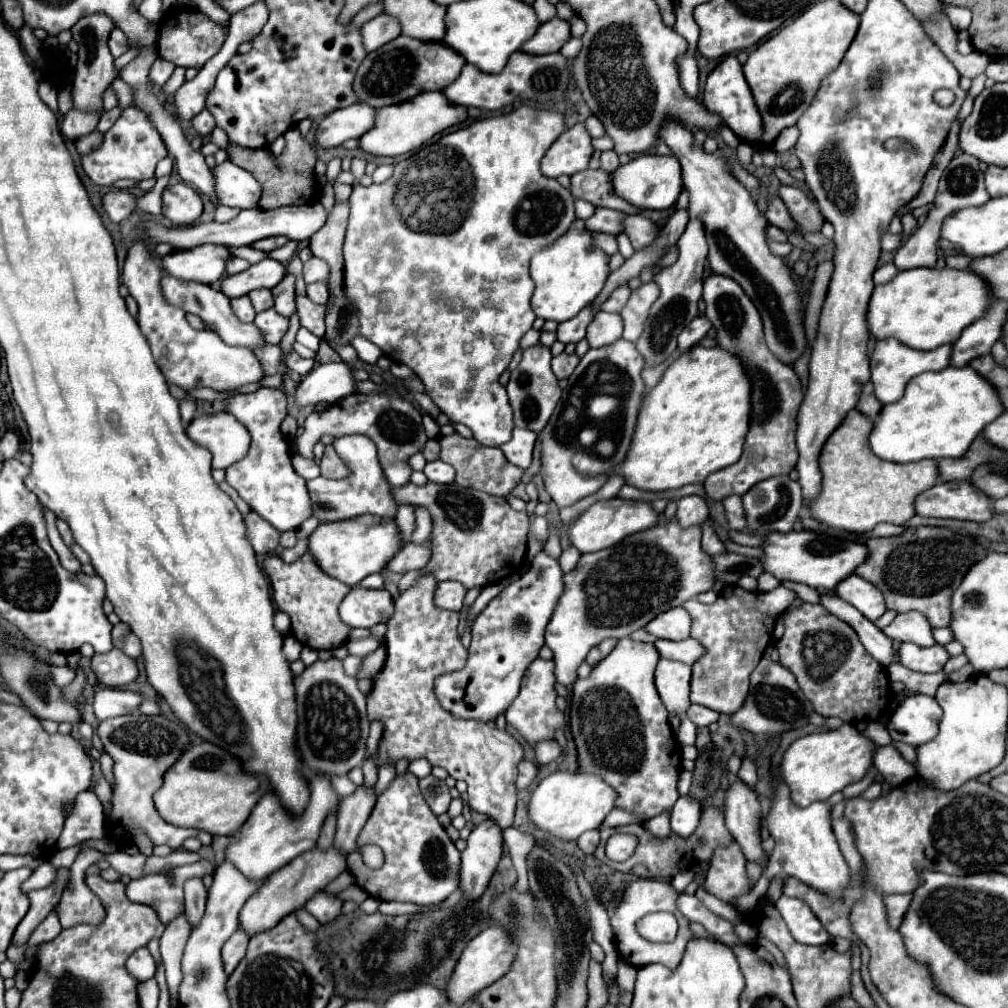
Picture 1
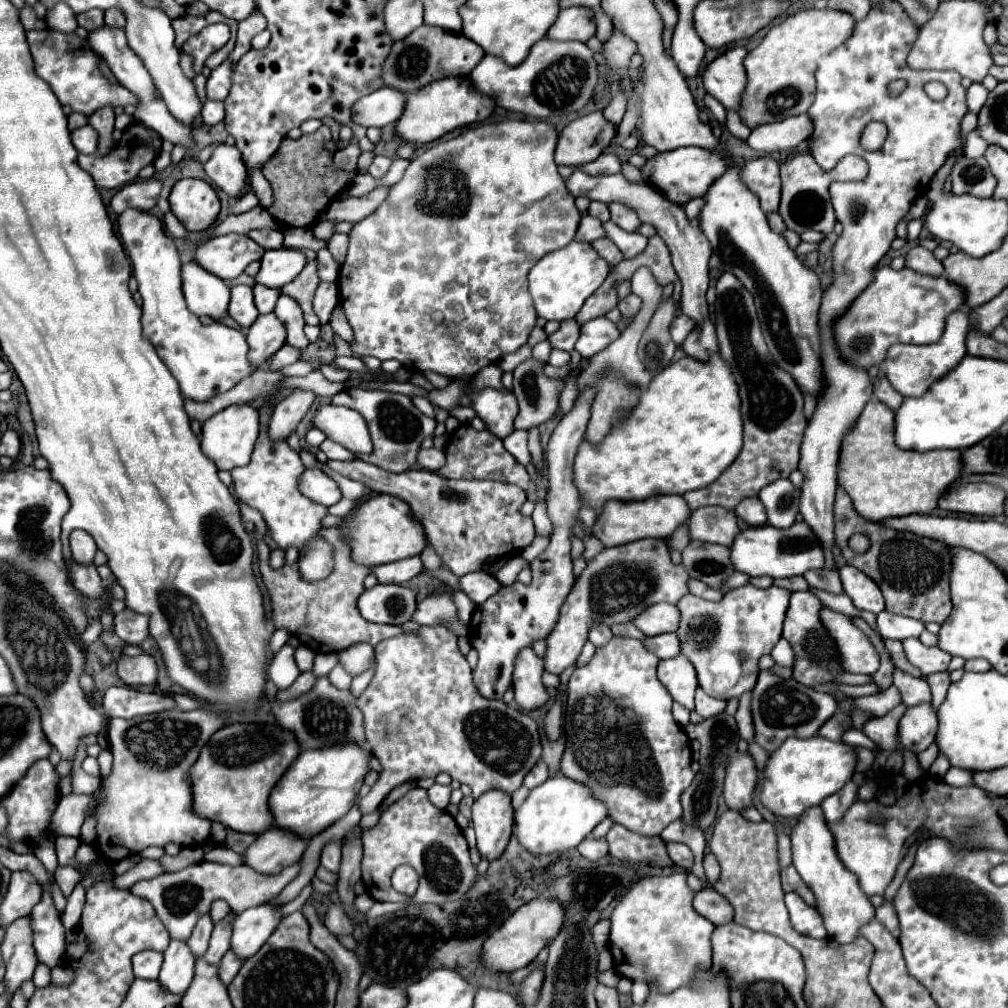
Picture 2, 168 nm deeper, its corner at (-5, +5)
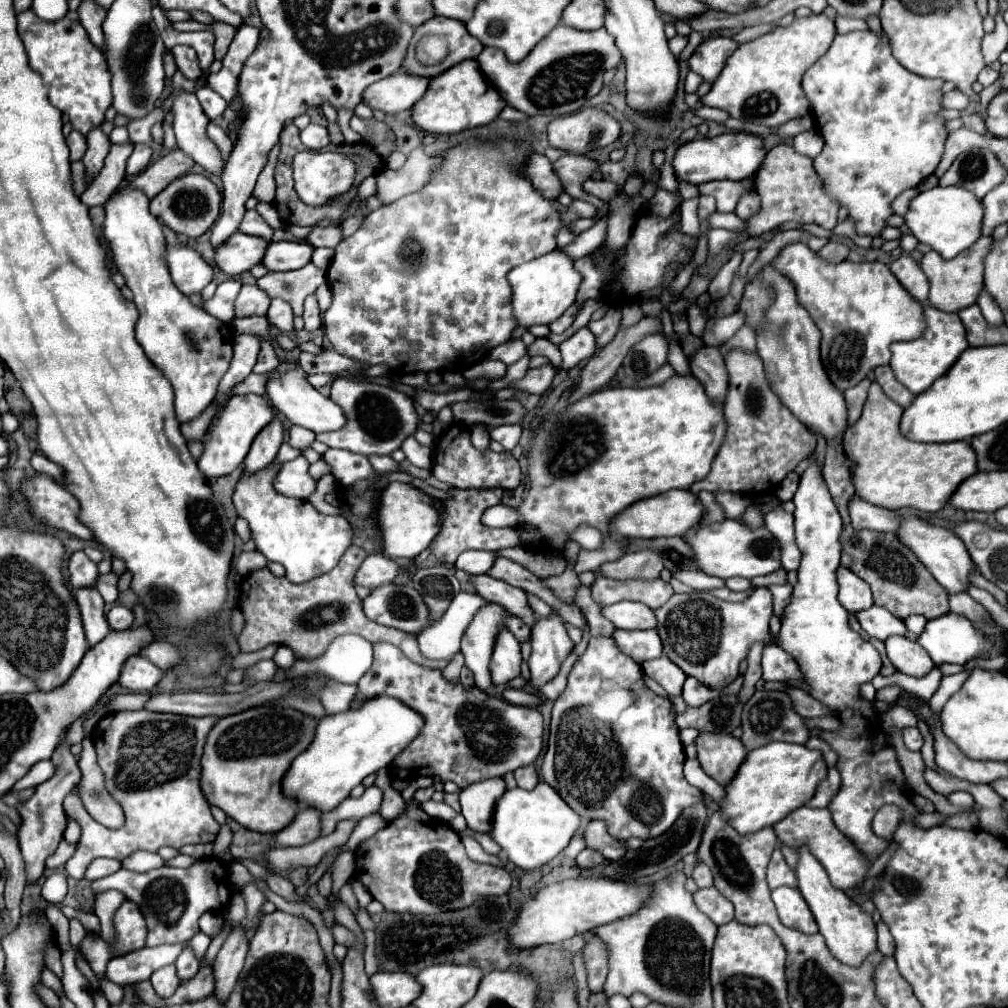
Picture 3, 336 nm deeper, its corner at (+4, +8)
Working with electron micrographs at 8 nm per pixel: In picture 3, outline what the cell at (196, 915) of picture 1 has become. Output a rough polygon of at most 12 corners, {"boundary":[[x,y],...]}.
{"boundary":[[190,948],[178,956],[180,982],[194,978],[200,970]]}

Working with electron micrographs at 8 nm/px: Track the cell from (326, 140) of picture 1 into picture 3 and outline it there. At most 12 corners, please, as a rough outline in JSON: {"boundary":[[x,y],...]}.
{"boundary":[[400,70],[368,86],[362,100],[384,114],[410,110],[430,78]]}

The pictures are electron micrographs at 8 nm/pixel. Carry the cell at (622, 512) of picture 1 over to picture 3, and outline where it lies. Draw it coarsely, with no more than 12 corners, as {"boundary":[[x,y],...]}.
{"boundary":[[690,490],[634,502],[614,538],[684,536],[706,508]]}

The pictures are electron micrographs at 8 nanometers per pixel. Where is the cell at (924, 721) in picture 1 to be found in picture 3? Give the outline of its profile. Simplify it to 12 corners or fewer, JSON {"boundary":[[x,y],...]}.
{"boundary":[[904,728],[906,748],[918,752],[924,744],[918,728]]}

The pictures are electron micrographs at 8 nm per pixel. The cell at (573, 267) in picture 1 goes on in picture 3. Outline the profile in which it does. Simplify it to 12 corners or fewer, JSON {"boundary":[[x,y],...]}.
{"boundary":[[554,250],[510,270],[516,324],[550,324],[582,278]]}

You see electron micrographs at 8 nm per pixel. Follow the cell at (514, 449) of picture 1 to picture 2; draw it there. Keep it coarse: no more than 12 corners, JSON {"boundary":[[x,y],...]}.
{"boundary":[[513,431],[503,439],[505,449],[525,467],[529,431]]}

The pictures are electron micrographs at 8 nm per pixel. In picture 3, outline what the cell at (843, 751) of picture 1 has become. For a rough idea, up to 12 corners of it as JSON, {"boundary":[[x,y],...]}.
{"boundary":[[818,750],[748,752],[718,810],[740,834],[774,826],[826,778]]}

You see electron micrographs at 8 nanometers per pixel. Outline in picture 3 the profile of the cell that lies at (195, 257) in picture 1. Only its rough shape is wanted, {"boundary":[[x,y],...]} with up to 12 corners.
{"boundary":[[236,232],[216,250],[230,276],[262,262],[264,238]]}

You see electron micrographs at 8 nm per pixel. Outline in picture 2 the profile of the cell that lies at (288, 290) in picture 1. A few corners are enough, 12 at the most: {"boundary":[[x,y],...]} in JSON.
{"boundary":[[281,295],[275,315],[287,327],[287,343],[305,349],[305,321],[299,303]]}

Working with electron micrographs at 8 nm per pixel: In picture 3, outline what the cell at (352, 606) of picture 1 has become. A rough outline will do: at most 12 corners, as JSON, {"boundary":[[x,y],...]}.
{"boundary":[[386,584],[364,614],[408,634],[432,624],[414,586]]}

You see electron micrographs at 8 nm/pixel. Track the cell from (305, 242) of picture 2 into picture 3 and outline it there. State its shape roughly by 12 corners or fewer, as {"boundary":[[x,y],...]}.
{"boundary":[[340,226],[314,227],[307,240],[315,247],[336,248]]}

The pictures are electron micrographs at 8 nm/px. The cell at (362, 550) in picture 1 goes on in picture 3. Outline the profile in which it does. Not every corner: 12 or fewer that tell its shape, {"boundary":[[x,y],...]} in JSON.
{"boundary":[[392,482],[380,496],[384,554],[416,558],[438,536],[440,500]]}

